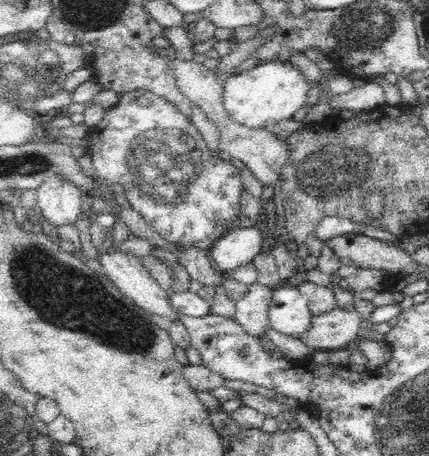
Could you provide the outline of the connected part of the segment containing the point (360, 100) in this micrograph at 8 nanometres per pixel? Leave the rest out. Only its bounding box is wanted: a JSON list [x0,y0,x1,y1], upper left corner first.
[329,79,387,112]

